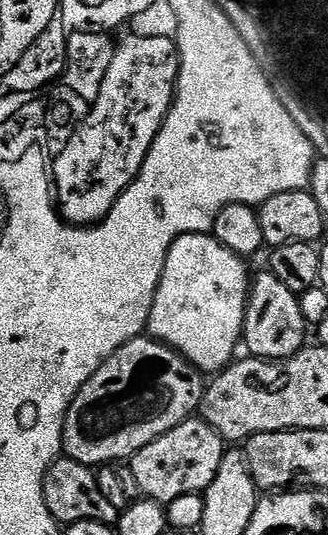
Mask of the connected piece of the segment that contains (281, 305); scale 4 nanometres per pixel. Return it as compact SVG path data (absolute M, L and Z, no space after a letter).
M269 271L253 278L250 287L250 300L246 302L246 322L242 328L244 349L254 359L283 361L295 357L307 344L306 328L308 322L302 314L302 301L276 275Z

